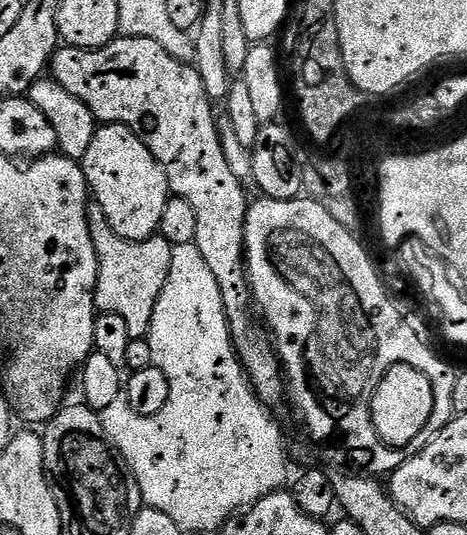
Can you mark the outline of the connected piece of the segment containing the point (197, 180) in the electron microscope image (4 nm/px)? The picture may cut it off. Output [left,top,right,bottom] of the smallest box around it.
[50,37,278,381]

